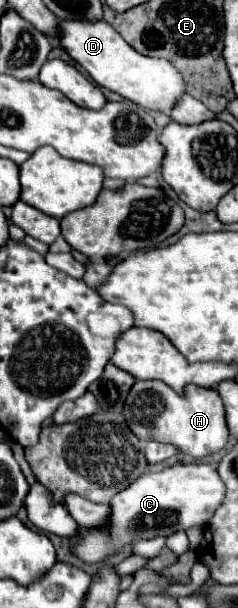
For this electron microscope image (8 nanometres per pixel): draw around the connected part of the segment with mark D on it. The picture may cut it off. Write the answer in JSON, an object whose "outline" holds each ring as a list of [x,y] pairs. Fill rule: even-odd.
{"outline":[[[60,21],[60,39],[58,43],[68,51],[68,55],[84,67],[84,71],[100,85],[106,87],[124,99],[134,101],[144,109],[170,113],[180,101],[180,95],[186,93],[182,73],[168,61],[160,57],[146,57],[132,49],[120,33],[116,33],[106,21],[88,23],[88,21]]]}

